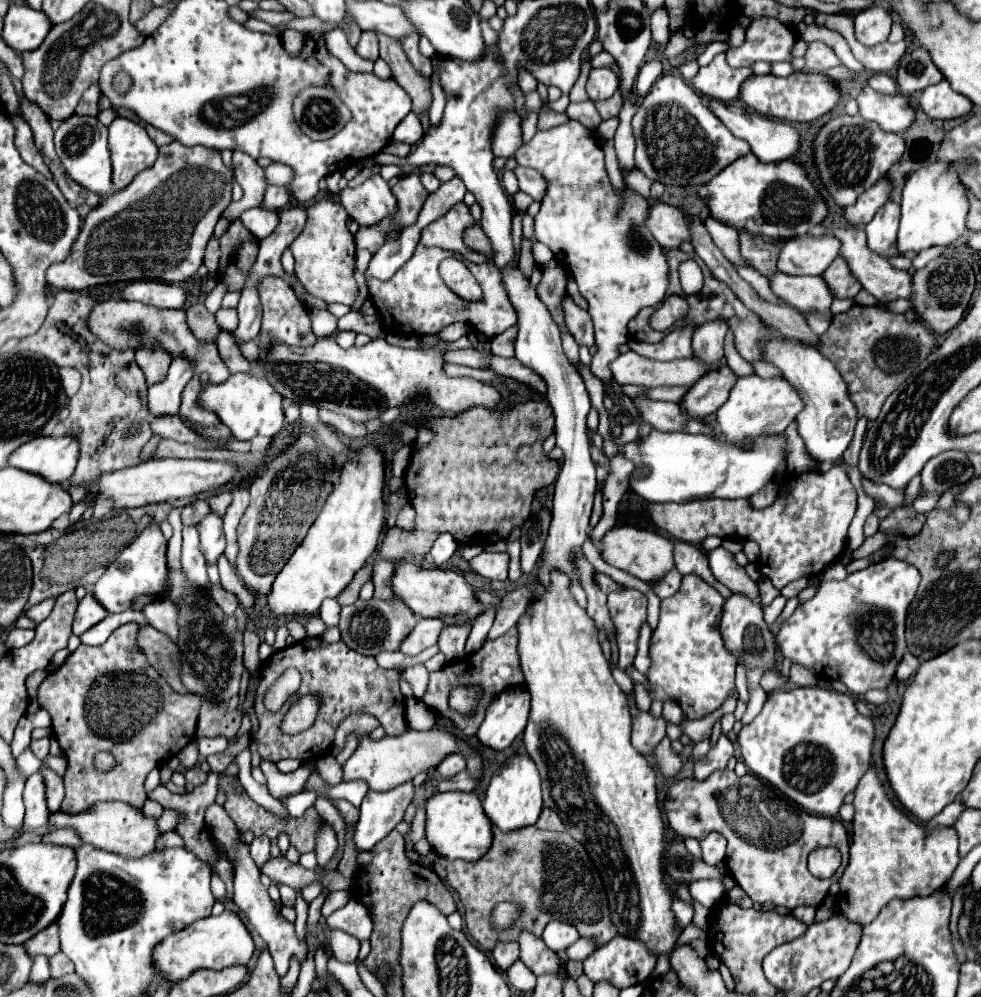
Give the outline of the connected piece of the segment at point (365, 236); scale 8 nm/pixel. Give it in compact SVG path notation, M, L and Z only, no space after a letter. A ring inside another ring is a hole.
M359 228L359 232L355 234L355 244L357 248L367 248L375 254L383 244L381 232L377 232L375 228Z

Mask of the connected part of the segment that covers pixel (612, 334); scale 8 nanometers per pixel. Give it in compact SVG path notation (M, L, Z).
M571 120L565 126L537 132L529 144L523 144L515 152L515 158L519 166L529 166L541 172L549 184L547 194L541 202L541 210L535 216L535 238L555 250L553 254L557 258L569 262L569 266L573 264L573 268L569 270L577 280L581 296L589 302L589 314L595 326L595 342L599 346L597 354L591 360L591 372L607 384L611 380L607 364L609 360L617 358L617 348L629 340L627 322L641 308L659 304L667 290L667 260L661 252L661 246L653 242L653 236L649 236L649 230L645 228L645 208L649 204L643 196L625 188L623 208L619 210L619 196L613 192L609 176L605 172L603 150L595 142L595 138L591 138L587 128L577 120Z

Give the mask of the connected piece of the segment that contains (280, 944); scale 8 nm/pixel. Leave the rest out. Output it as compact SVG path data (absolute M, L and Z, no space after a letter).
M241 840L235 842L233 846L235 850L235 860L233 862L233 874L235 874L235 894L233 894L233 902L247 914L251 926L255 926L255 930L261 934L261 938L267 942L267 950L271 952L273 956L273 962L275 962L275 968L277 968L277 974L279 976L285 976L289 969L289 960L291 956L297 956L299 962L303 962L305 958L305 952L307 952L307 946L305 942L299 942L297 936L295 936L295 928L293 924L289 924L283 916L277 916L275 914L275 908L273 908L273 902L267 894L267 888L261 886L259 882L259 868L253 864L251 856L249 856L249 846Z

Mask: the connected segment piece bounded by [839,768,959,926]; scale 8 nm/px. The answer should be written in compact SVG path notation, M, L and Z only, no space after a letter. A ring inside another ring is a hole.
M867 770L855 788L855 816L849 864L839 880L839 908L861 926L869 924L879 910L893 898L929 896L945 886L959 864L957 836L947 826L937 826L925 838L923 826L907 818L887 798L875 770Z

